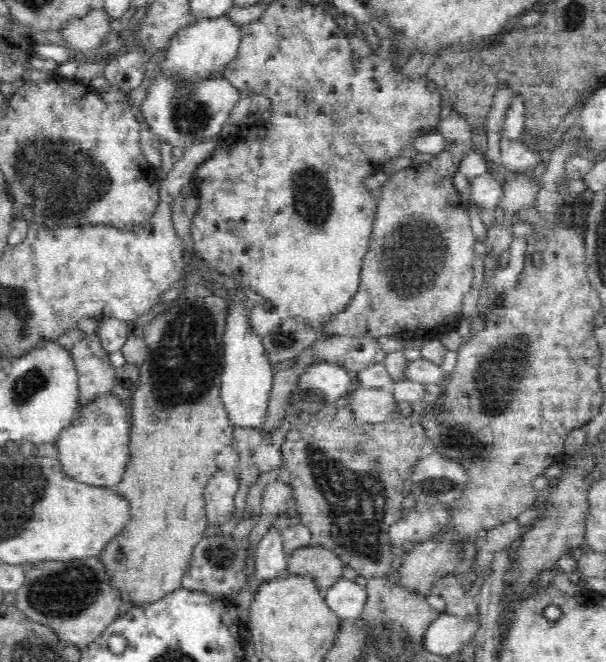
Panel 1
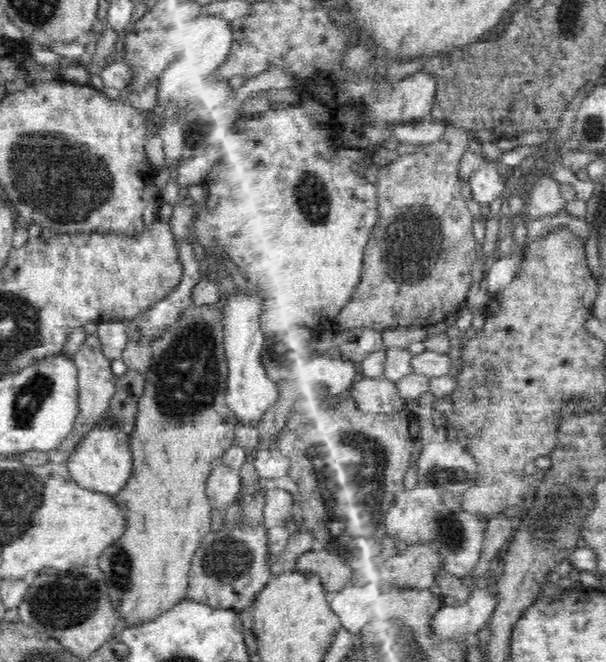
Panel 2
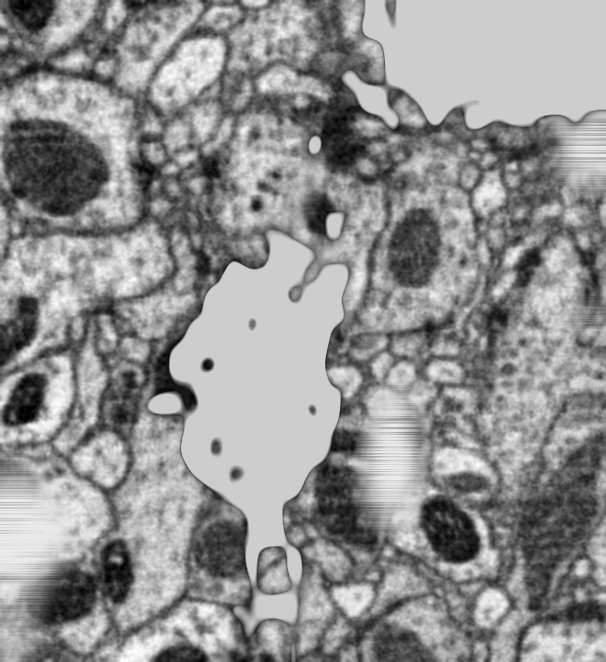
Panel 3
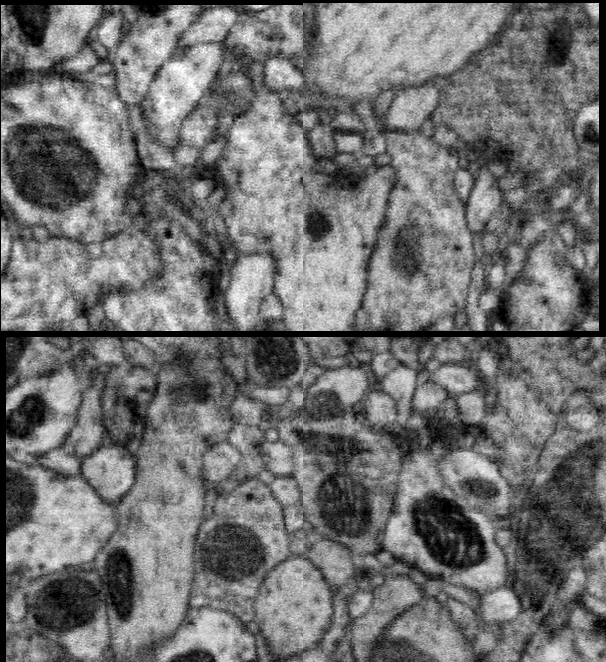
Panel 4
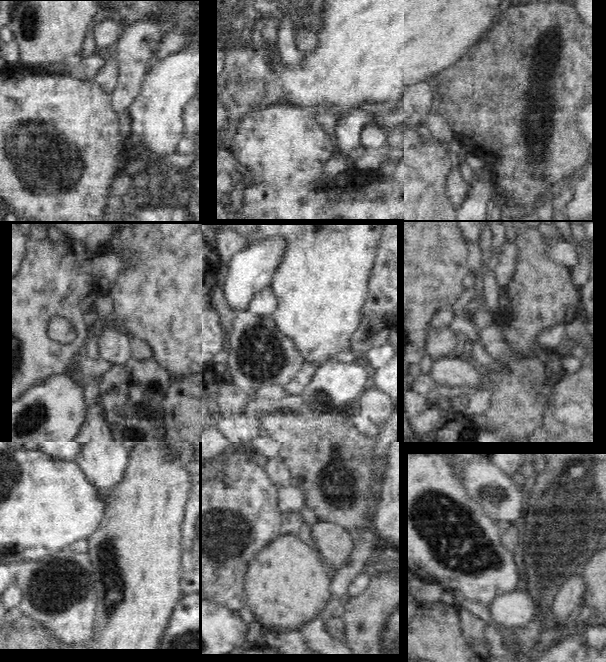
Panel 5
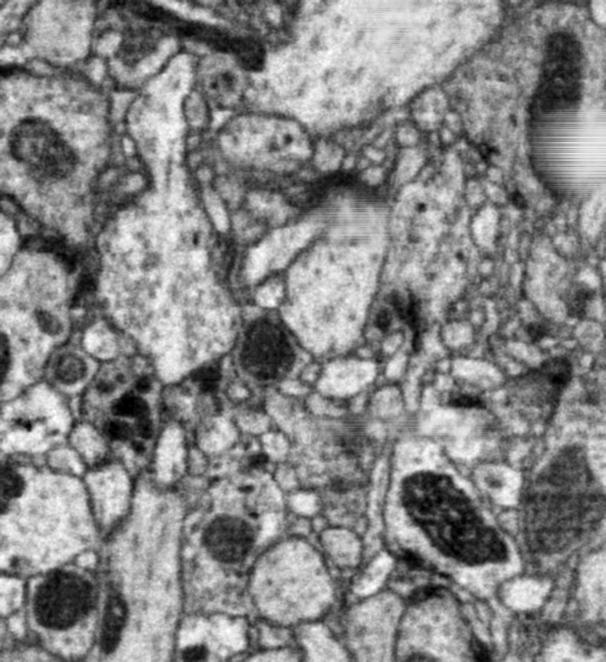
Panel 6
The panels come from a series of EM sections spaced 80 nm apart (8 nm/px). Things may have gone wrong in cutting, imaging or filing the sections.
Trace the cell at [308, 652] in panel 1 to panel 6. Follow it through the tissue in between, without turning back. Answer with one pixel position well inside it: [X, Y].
[289, 582]

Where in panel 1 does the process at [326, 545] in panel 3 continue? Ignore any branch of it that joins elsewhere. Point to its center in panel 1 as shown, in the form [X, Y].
[324, 565]

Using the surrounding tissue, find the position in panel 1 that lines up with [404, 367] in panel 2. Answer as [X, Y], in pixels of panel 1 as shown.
[407, 374]

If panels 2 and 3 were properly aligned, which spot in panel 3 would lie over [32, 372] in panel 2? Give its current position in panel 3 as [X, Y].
[29, 365]

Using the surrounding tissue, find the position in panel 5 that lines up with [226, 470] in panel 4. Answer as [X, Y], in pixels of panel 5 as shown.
[216, 456]

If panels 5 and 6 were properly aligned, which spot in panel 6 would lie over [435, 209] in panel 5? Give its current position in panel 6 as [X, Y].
[450, 210]

